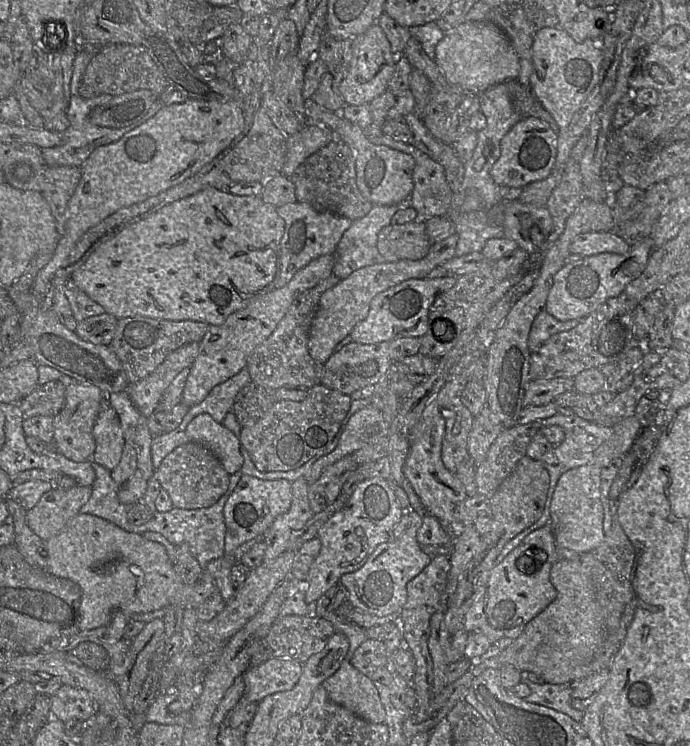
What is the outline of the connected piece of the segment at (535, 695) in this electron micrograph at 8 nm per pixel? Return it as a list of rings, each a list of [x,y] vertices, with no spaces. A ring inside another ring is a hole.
[[[520,671],[520,683],[526,684],[531,691],[530,695],[523,699],[565,713],[577,722],[582,720],[583,712],[573,708],[570,704],[572,692],[570,684],[533,683],[523,675],[523,672],[529,671]]]

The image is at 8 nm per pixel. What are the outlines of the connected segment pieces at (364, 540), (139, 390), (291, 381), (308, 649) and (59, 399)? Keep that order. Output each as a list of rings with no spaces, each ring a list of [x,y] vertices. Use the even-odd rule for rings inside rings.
[[[373,477],[358,483],[345,506],[333,514],[318,530],[321,549],[304,581],[307,604],[315,603],[328,589],[349,572],[358,570],[375,548],[392,538],[392,529],[400,521],[403,508],[392,487],[392,479]]]
[[[190,342],[172,351],[165,360],[149,374],[126,389],[141,415],[149,417],[160,403],[163,393],[173,379],[185,368],[190,368],[199,352],[200,342]]]
[[[331,274],[313,288],[299,294],[292,302],[275,330],[253,350],[247,359],[246,368],[253,382],[270,389],[309,389],[321,382],[323,364],[313,359],[309,353],[309,331],[321,295],[339,281],[337,276]]]
[[[288,615],[276,620],[265,641],[270,650],[270,657],[291,658],[304,664],[312,655],[323,651],[335,632],[332,623],[323,618]]]
[[[58,380],[38,385],[18,403],[23,419],[40,415],[54,418],[64,406],[65,394],[66,386]]]

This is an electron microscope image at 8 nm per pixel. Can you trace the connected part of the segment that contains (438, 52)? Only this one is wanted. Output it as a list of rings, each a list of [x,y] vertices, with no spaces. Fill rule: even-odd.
[[[465,21],[451,29],[435,46],[435,62],[446,80],[466,94],[479,94],[507,80],[517,80],[520,59],[507,35],[490,21]]]

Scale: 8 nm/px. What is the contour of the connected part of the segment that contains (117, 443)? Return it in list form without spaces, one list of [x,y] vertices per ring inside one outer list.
[[[107,394],[93,428],[96,449],[92,461],[112,471],[120,462],[124,435],[116,411],[107,403]]]

